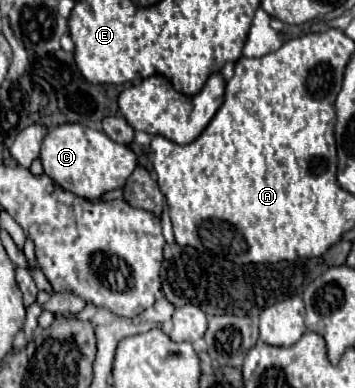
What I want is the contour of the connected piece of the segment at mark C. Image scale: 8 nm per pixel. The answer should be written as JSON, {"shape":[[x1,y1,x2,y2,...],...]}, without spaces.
{"shape":[[63,123,49,129,47,137,43,139,41,163,45,175,59,187,75,193,77,197,97,199,105,191,121,189,125,185,127,177,137,167,137,155,131,151,131,147,111,141,103,131,79,123]]}

